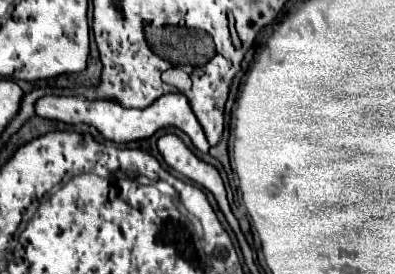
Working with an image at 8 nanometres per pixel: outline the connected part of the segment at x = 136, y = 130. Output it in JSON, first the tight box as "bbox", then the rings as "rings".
{"bbox":[35,93,211,153],"rings":[[[167,93],[167,95],[163,95],[161,99],[157,99],[155,103],[151,103],[145,109],[121,107],[121,103],[117,103],[115,99],[85,99],[85,97],[47,95],[47,97],[37,99],[35,113],[39,117],[45,117],[45,119],[57,119],[57,121],[65,121],[65,123],[81,121],[81,123],[93,125],[95,129],[99,129],[103,133],[103,137],[107,137],[115,143],[129,143],[129,141],[137,141],[137,139],[147,139],[157,129],[163,129],[163,127],[171,125],[171,127],[179,127],[181,131],[185,131],[199,151],[207,153],[209,147],[211,147],[199,119],[195,117],[195,113],[189,105],[189,99],[183,93]]]}

